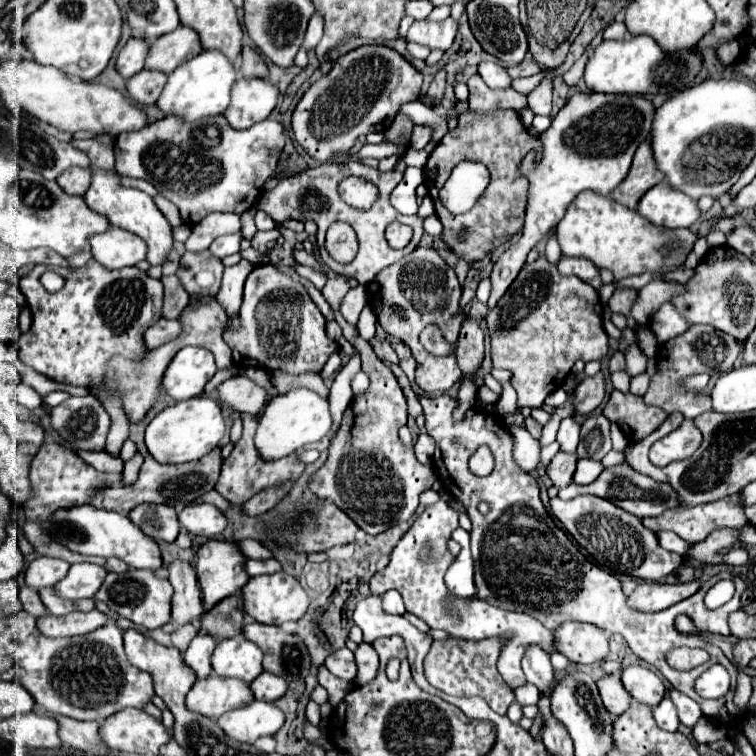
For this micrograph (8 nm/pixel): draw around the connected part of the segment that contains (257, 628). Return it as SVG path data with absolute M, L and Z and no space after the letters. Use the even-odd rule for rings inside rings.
M249 621L243 627L243 635L259 645L265 653L263 669L283 677L285 681L305 679L311 667L311 657L307 645L301 637L293 637L275 625L261 625L257 621Z

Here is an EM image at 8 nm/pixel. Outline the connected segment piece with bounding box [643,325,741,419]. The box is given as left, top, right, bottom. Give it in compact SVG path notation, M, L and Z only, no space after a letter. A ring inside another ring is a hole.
M691 325L683 335L659 345L657 351L657 363L659 363L659 371L657 375L651 379L651 385L647 389L647 393L643 395L647 405L659 407L665 413L673 413L673 411L681 411L685 415L685 419L693 419L697 417L697 405L695 405L695 395L699 393L685 393L679 385L679 381L683 377L695 375L695 373L725 373L729 369L733 369L733 363L739 355L741 347L739 343L735 343L735 339L719 329L713 329L711 325Z

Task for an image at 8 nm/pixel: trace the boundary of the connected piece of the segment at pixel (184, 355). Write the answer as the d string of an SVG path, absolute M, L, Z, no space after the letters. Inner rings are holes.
M183 347L165 371L163 387L175 399L191 399L203 393L205 383L215 375L213 353L205 347Z

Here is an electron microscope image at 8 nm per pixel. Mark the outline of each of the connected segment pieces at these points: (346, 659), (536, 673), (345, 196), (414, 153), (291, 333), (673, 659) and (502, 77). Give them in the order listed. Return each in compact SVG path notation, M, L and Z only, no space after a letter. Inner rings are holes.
M347 647L329 653L329 657L325 659L325 667L327 667L335 677L345 679L345 681L353 681L355 675L357 675L357 665L355 665L353 653L351 653Z
M527 645L521 665L523 665L527 681L537 685L537 689L541 693L547 693L553 679L555 679L555 673L553 673L547 651L543 651L539 645Z
M345 177L339 183L341 199L355 209L369 209L377 201L377 187L365 177Z
M407 149L407 153L403 155L403 161L407 163L407 165L413 165L413 167L425 167L425 161L427 161L427 151L417 151L417 149Z
M273 265L255 267L243 291L241 305L241 329L225 331L223 339L233 351L233 361L237 367L259 367L267 371L283 371L291 375L321 371L327 363L329 355L339 349L335 341L331 341L325 333L325 317L311 301L303 285L295 283L287 275L275 271ZM267 277L273 277L273 287L267 289Z
M680 647L672 649L667 655L667 661L675 667L675 669L693 669L701 663L705 663L709 659L709 655L705 650L700 648Z
M483 61L483 63L479 63L477 73L481 75L481 79L483 79L491 89L505 89L505 87L511 87L511 77L507 75L505 67L501 67L501 65L497 65L497 63Z

